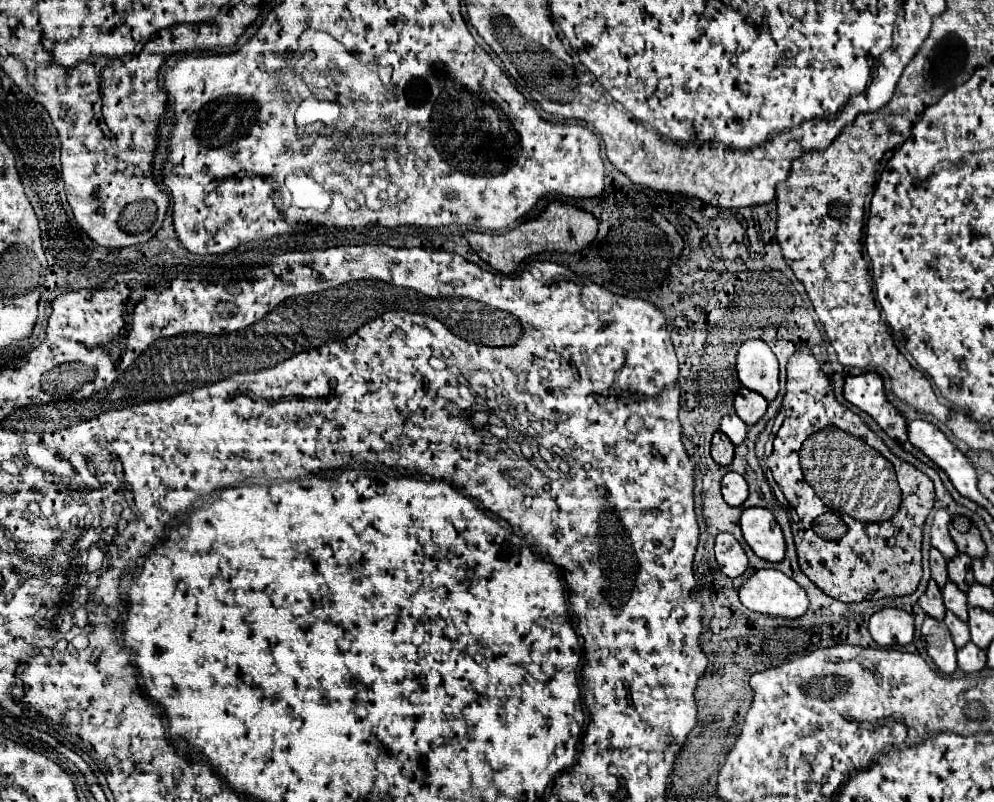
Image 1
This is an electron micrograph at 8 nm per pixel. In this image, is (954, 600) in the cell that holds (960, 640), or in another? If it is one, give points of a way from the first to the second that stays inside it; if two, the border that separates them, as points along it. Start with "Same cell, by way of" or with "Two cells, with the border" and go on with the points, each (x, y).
Two cells, with the border (946, 610), (952, 611), (961, 621), (968, 622)

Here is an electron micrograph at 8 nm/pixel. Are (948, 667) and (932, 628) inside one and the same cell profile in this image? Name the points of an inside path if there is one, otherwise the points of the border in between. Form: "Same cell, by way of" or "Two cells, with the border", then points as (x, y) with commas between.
Same cell, by way of (948, 646)

